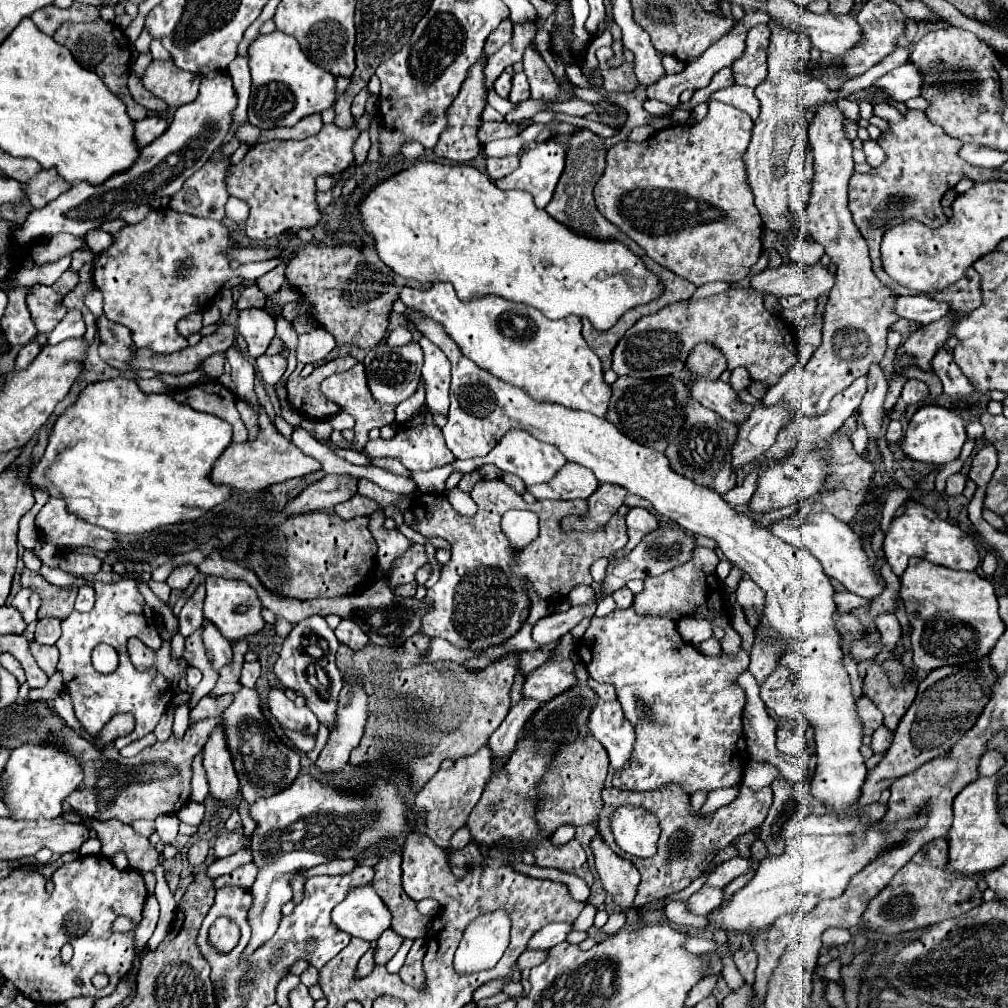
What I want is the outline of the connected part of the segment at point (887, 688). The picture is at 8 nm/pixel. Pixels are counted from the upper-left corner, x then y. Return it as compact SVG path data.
M874 660L870 664L870 668L868 668L868 672L866 672L866 678L864 678L864 684L862 684L862 692L884 714L884 726L894 732L898 722L900 722L900 718L906 714L906 710L914 702L918 684L920 684L920 678L910 680L906 676L906 680L900 686L894 686L890 682L890 678L888 678L888 672L882 668L882 664L878 664Z

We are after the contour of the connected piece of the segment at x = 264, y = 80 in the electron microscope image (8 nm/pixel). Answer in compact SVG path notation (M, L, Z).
M278 30L258 36L248 48L248 66L252 72L252 94L248 122L258 128L292 126L304 116L320 114L334 104L334 76L312 64L300 44Z

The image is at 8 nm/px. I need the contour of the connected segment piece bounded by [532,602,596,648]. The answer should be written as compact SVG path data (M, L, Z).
M596 602L594 604L586 604L586 606L572 606L568 612L554 612L550 616L540 618L534 628L532 628L532 640L538 646L554 646L562 634L570 632L582 618L590 618L594 616L596 610Z

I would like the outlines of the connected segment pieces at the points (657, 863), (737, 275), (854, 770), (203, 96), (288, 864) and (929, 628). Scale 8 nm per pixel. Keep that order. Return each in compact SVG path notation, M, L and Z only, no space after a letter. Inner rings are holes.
M666 784L660 790L652 792L628 792L628 790L618 790L618 788L608 788L602 792L604 798L604 808L600 813L598 828L602 832L602 839L616 854L624 859L632 861L634 866L638 866L642 880L636 892L634 902L652 902L658 898L664 898L668 894L684 890L694 878L698 878L704 868L712 862L712 858L724 850L732 840L736 840L742 834L748 834L756 830L772 804L772 790L762 788L758 792L742 786L738 798L728 804L718 808L712 814L692 814L690 812L690 794L682 788L682 784ZM622 804L632 804L632 806L644 806L648 812L652 812L660 820L660 840L658 840L658 852L652 858L637 858L624 852L617 844L614 834L612 834L611 816Z
M714 100L710 102L708 116L698 124L670 126L654 132L644 142L618 142L610 148L608 168L594 188L598 210L628 238L640 244L652 260L696 286L746 278L762 256L760 232L764 228L760 212L754 206L754 196L746 184L746 166L740 158L750 144L752 126L754 122L746 112Z
M412 308L406 310L404 318L422 336L426 336L430 342L434 342L452 364L452 384L450 384L452 404L448 410L448 424L442 428L442 432L446 438L446 446L454 452L454 456L458 460L486 456L494 448L494 444L498 444L498 440L510 428L522 428L522 430L530 432L532 436L536 436L538 440L554 444L566 456L566 460L590 468L600 482L620 484L630 494L642 496L648 502L652 502L656 512L660 512L662 516L680 524L682 528L688 528L696 534L714 538L718 542L718 548L722 550L722 554L734 566L742 568L766 592L766 606L764 606L764 614L762 614L764 620L762 620L762 628L758 634L760 634L760 638L766 638L766 644L778 644L778 640L780 640L780 644L786 648L782 650L782 656L780 656L776 668L772 670L772 674L762 682L760 696L762 696L766 708L772 710L780 718L788 718L788 720L796 720L800 716L808 718L810 726L814 728L816 756L818 756L816 772L808 782L810 796L816 802L820 802L824 808L828 808L830 814L834 814L836 818L856 822L852 836L856 840L862 840L862 836L868 830L866 824L860 822L862 806L858 804L860 794L862 794L862 784L866 782L866 776L868 776L868 768L866 768L864 756L860 752L864 724L862 724L858 710L856 710L856 700L854 700L852 688L850 688L850 676L844 670L844 654L840 648L842 638L840 638L840 632L836 630L834 620L832 620L834 610L836 610L834 588L830 584L830 578L824 574L822 564L804 548L794 548L794 546L786 544L784 540L776 538L766 526L760 526L752 516L748 516L744 512L736 512L736 508L730 506L718 492L714 492L706 486L698 486L692 480L688 480L686 476L680 476L678 472L674 472L664 454L654 452L652 448L646 448L646 446L622 436L622 432L618 432L618 428L614 428L614 424L610 424L608 420L598 418L598 416L590 416L588 412L578 412L578 410L566 408L566 406L556 404L556 402L546 402L546 400L538 402L538 400L530 398L522 388L518 388L510 382L504 382L504 380L492 376L490 372L478 368L470 358L466 358L460 352L458 344L444 332L442 324L434 322L432 318L428 320L426 316L422 316L422 312L412 310Z
M228 72L204 76L198 98L176 110L168 130L152 144L144 146L138 160L128 170L110 176L102 184L78 182L44 208L34 208L26 222L16 228L16 238L22 238L24 246L30 246L40 238L48 240L60 232L84 238L88 232L98 230L104 222L118 218L124 210L172 196L196 170L208 162L210 154L222 146L232 126L230 112L234 110L234 104L234 88Z
M302 772L298 780L294 780L294 784L286 788L286 792L278 792L278 796L272 796L270 800L256 800L256 804L250 806L250 816L256 822L250 848L252 848L254 864L258 866L258 876L252 884L254 900L248 910L248 924L252 928L252 938L244 950L246 954L258 950L278 930L282 918L282 906L292 900L290 880L296 874L312 866L332 862L336 858L356 858L376 844L398 840L408 830L406 820L410 816L410 804L402 798L400 786L396 782L388 782L378 774L366 774L364 784L360 788L340 788L340 786L324 784L316 780L312 774Z
M910 558L900 578L900 596L912 626L914 664L916 668L924 668L924 672L982 658L1004 632L1004 624L998 616L996 590L976 572L950 570L922 558Z

